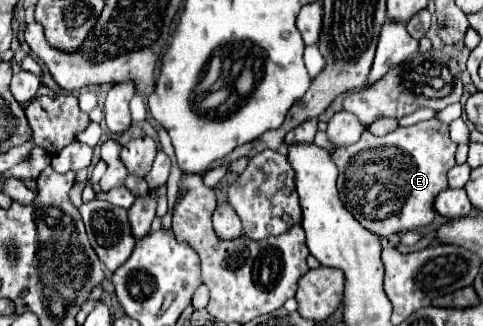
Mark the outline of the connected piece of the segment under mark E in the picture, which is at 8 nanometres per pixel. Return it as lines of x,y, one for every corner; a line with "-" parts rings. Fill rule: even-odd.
438,118
418,122
408,128
396,128
386,136
374,136
368,128
362,132
360,140
346,148
336,148
332,160
338,166
338,192
342,204
352,212
352,216
370,232
380,236
390,236
398,232
416,230
434,222
434,200
448,188
446,174
456,164
454,152
456,144
450,140
450,126

